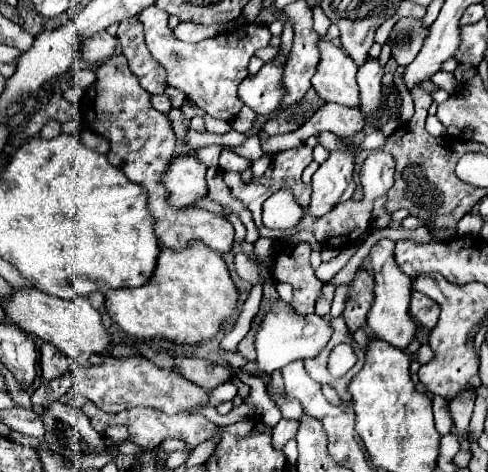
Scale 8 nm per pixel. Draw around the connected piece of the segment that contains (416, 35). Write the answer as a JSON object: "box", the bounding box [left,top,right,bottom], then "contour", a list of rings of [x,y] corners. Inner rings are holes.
{"box":[389,18,427,66],"contour":[[[403,18],[393,26],[389,36],[389,40],[393,42],[391,54],[399,66],[405,66],[405,62],[411,62],[415,58],[415,54],[423,46],[425,36],[427,36],[427,28],[421,28],[421,20]]]}

